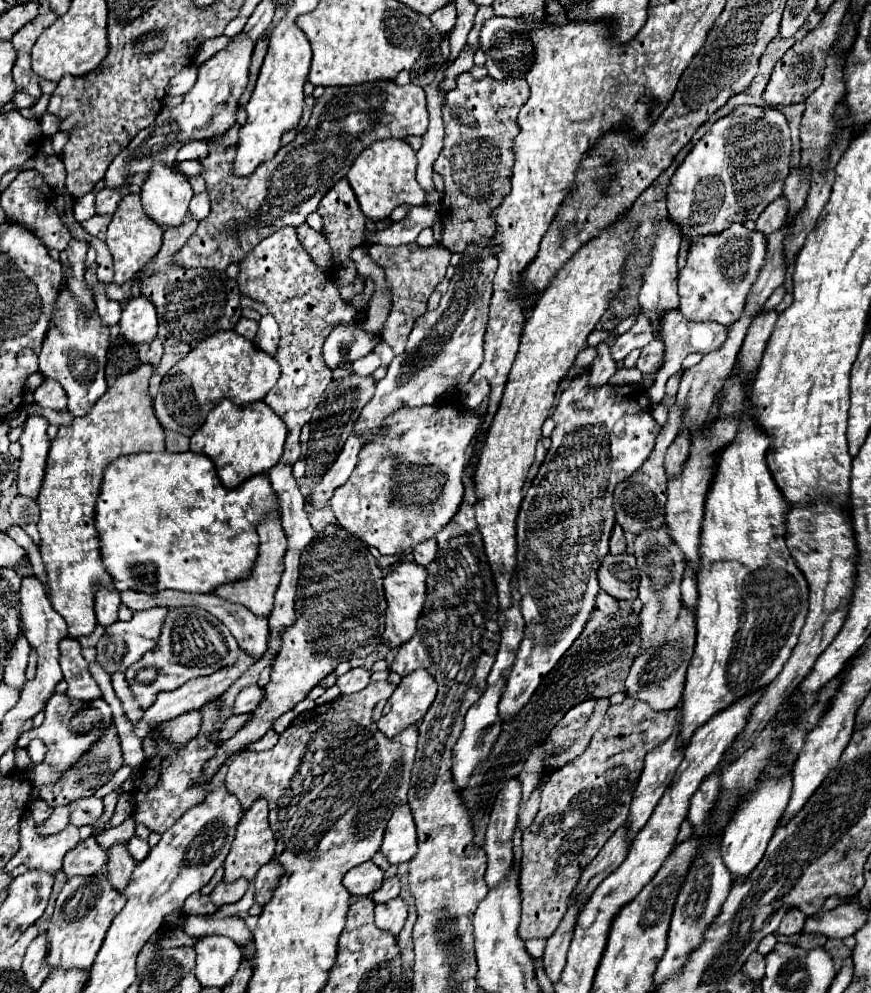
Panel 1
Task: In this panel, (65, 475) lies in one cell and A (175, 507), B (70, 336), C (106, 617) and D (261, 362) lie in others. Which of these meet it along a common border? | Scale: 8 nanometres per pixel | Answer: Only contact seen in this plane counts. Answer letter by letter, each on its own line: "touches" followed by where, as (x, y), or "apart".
A: touches (96, 502)
B: touches (93, 405)
C: touches (94, 600)
D: touches (157, 415)

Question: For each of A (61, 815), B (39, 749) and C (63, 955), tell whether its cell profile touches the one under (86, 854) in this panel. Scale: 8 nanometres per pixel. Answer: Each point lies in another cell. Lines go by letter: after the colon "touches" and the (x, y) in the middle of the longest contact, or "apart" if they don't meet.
A: apart
B: apart
C: touches (88, 874)

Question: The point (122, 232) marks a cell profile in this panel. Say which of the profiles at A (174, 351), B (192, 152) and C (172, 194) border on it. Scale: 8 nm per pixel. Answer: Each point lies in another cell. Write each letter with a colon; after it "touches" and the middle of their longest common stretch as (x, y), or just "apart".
A: touches (155, 253)
B: apart
C: touches (147, 213)

